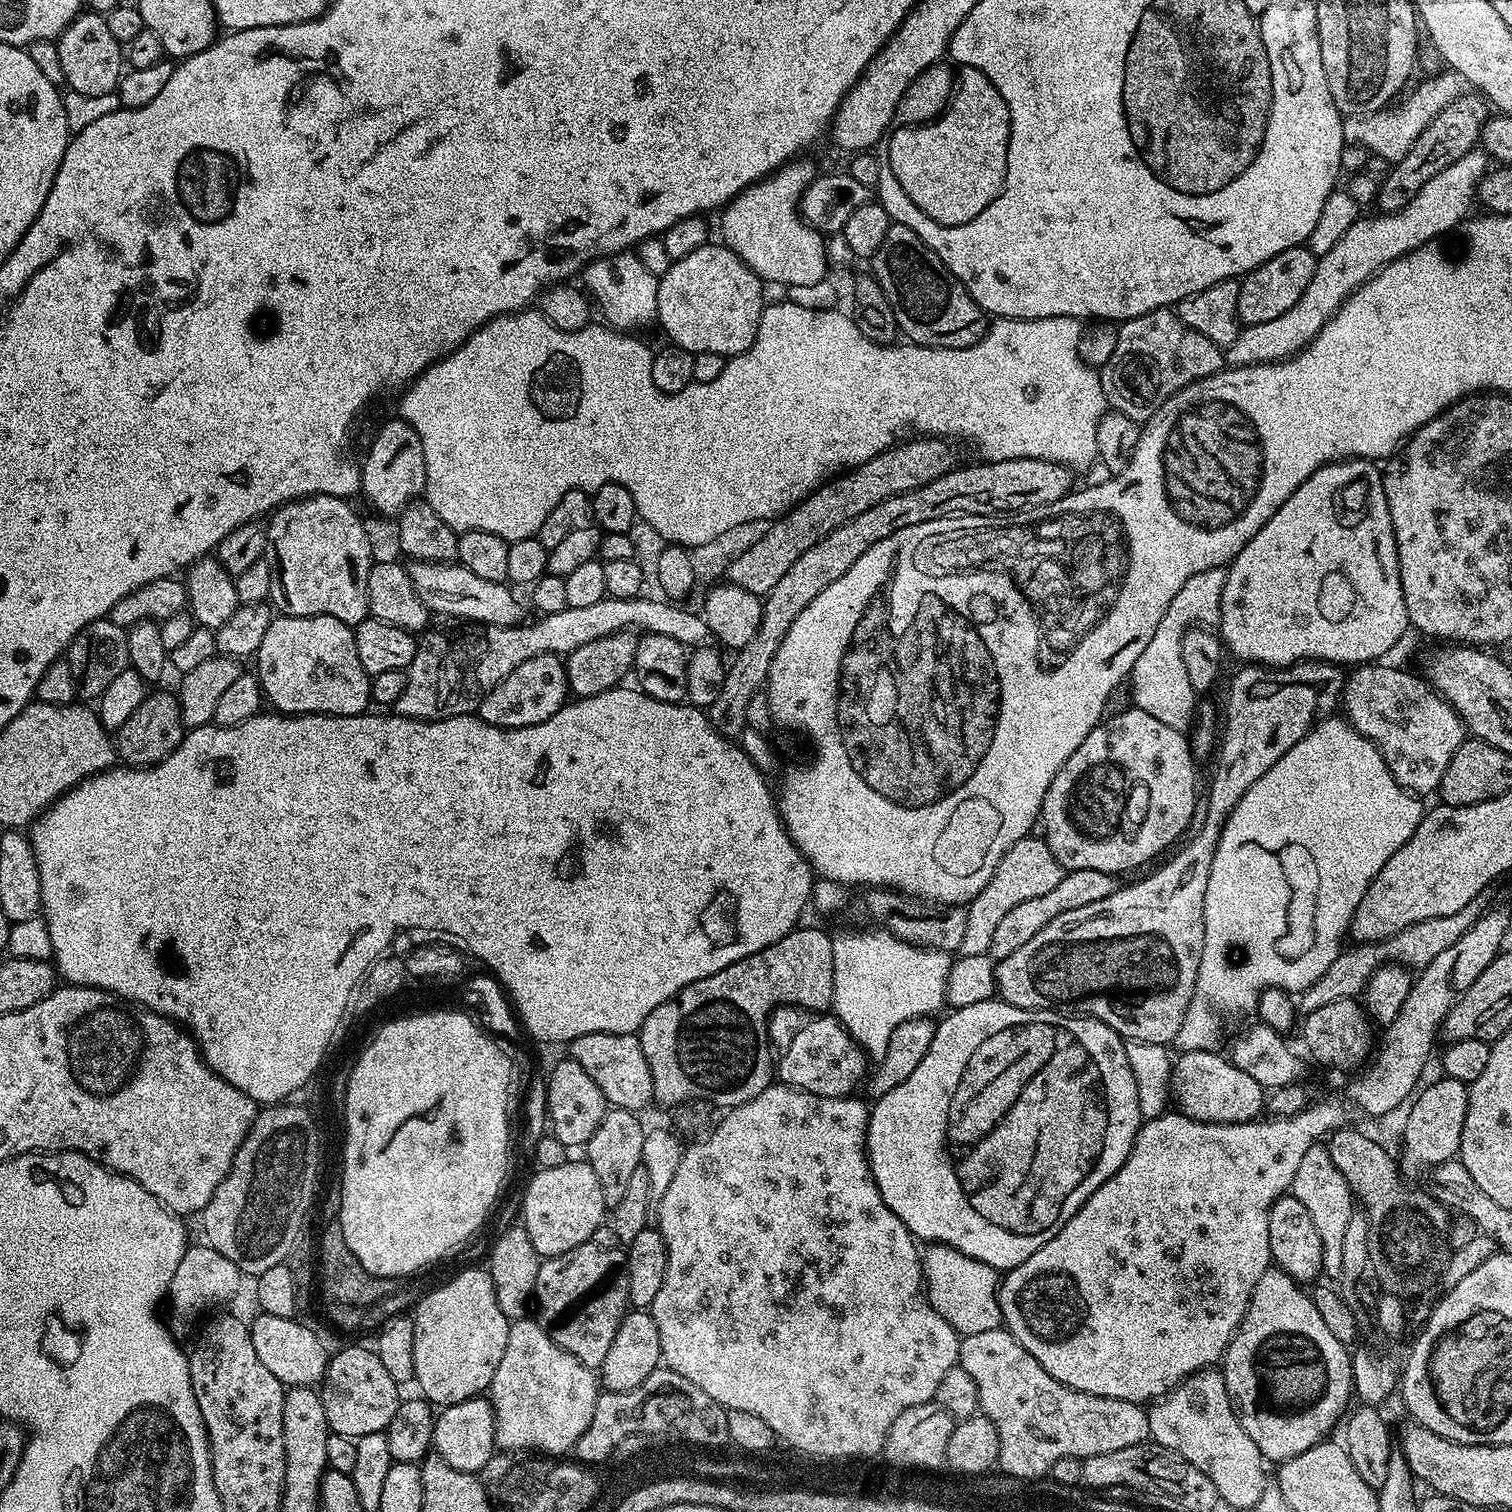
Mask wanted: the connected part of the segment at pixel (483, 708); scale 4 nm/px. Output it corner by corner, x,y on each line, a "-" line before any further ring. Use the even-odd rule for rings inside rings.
559,655
535,656
522,666
518,666
491,692
478,709
481,720
499,728
525,728
538,722
546,722
553,714
563,708
569,699
568,675
564,669
564,660

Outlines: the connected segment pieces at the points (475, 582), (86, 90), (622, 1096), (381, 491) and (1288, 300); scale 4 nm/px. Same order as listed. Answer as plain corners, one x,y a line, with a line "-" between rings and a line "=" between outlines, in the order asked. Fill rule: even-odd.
411,561
408,566
415,592
431,613
456,616
458,620
473,623
515,627
522,619
522,608
514,598
513,589
505,583
489,582
479,578
458,563
432,564
=
81,11
70,26
55,41
58,62
62,62
64,84
78,94
110,94
120,87
120,78
126,68
126,56
122,46
110,34
104,17
97,12
=
591,1032
574,1038
566,1048
567,1055
576,1060
590,1074
594,1086
602,1090
604,1099
613,1108
625,1108
631,1112
643,1113
647,1104
653,1103
654,1082
650,1078
650,1066
646,1054
642,1054
640,1037
636,1034
606,1034
=
402,418
388,420
376,432
368,448
360,470
360,492
372,503
376,512
384,516
399,517
408,505
424,491
426,482
426,458
422,450
422,438
=
1307,246
1298,248
1287,248
1274,258
1262,262
1253,272
1240,280
1238,290
1238,318
1241,325
1257,324
1258,322
1270,322
1278,318
1278,314
1286,314
1298,298
1310,286
1310,278
1314,278
1314,270
1318,257

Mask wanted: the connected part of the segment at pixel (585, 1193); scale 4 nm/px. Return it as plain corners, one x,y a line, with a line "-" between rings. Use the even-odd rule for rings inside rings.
565,1162
562,1166
554,1166
554,1170
539,1169
535,1174
536,1177
528,1184
528,1189
524,1192
524,1220
522,1220
522,1227
526,1230
526,1234
530,1234
530,1242
534,1242
534,1250
541,1258
550,1256
557,1256
558,1254
566,1254
566,1250
574,1250
574,1246
582,1246
589,1243
593,1239
592,1236
600,1228
600,1223
605,1223
606,1209
604,1207
604,1199
602,1198
602,1186
598,1186
598,1177
594,1174
592,1167
586,1162
580,1164
572,1164
573,1162

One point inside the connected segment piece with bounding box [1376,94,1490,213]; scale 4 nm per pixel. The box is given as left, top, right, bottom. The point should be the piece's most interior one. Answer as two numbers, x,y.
1455,130

